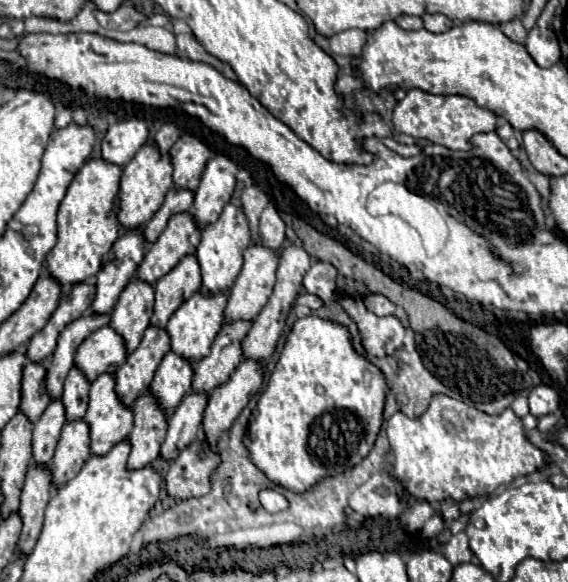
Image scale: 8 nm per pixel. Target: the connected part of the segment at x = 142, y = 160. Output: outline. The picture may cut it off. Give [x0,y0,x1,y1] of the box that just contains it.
[118,145,172,231]

